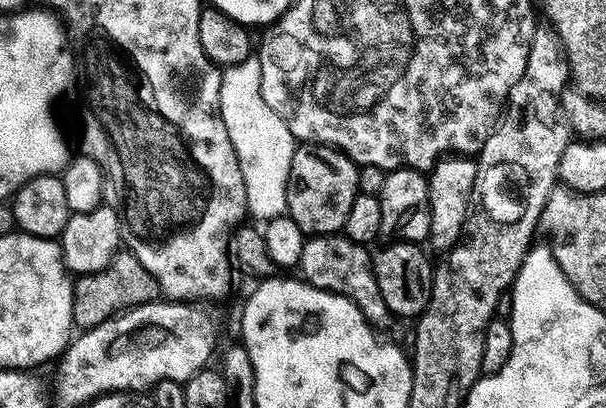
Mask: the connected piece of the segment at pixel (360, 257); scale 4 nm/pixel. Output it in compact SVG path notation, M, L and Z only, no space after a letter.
M344 234L332 236L311 236L306 241L304 250L300 254L297 271L301 279L314 288L323 288L325 292L335 292L348 298L358 307L360 314L375 329L383 330L392 323L388 306L384 306L384 298L376 286L374 261L371 253L365 247L352 242Z

